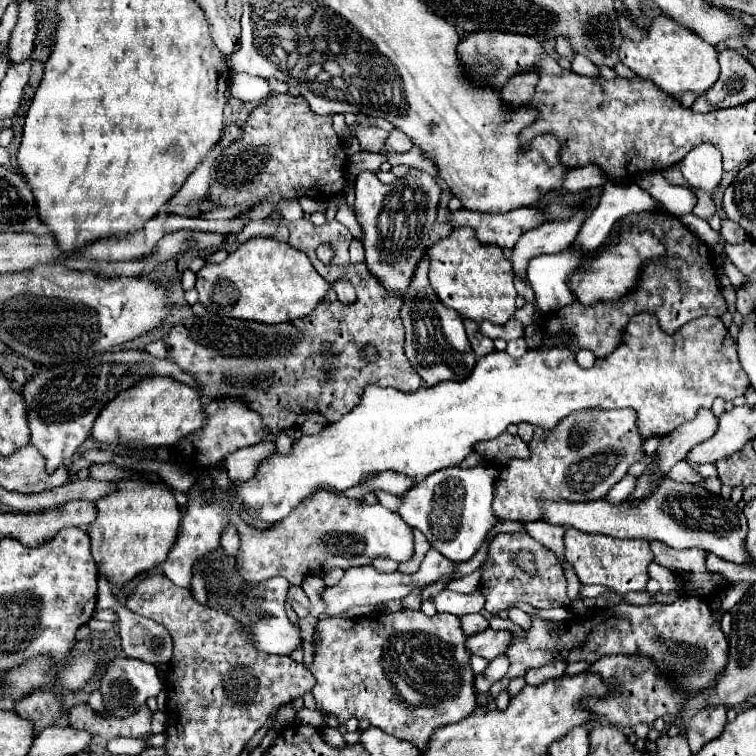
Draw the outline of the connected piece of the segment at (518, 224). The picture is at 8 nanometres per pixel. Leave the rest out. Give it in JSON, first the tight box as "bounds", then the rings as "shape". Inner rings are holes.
{"bounds":[450,208,548,248],"shape":[[[516,208],[504,214],[490,212],[472,212],[472,210],[456,210],[450,214],[450,224],[470,226],[476,232],[476,238],[482,244],[496,244],[500,248],[514,248],[522,234],[544,224],[548,216],[540,208]]]}

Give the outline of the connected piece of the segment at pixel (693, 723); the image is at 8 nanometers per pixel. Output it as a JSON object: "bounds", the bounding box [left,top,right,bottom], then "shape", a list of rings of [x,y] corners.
{"bounds":[686,708,726,754],"shape":[[[702,708],[686,724],[686,738],[692,754],[698,752],[708,740],[714,740],[726,724],[726,708]]]}

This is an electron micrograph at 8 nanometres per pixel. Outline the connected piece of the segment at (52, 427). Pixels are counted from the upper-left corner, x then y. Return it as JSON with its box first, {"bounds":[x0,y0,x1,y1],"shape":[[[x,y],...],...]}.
{"bounds":[22,352,198,472],"shape":[[[104,352],[90,360],[62,364],[50,370],[42,370],[28,380],[22,388],[22,398],[26,402],[28,412],[28,428],[30,428],[30,444],[38,448],[38,452],[46,458],[46,470],[52,472],[62,464],[70,464],[76,450],[90,436],[94,420],[98,412],[114,400],[126,388],[132,388],[144,376],[172,376],[184,384],[198,388],[190,374],[178,368],[172,360],[158,360],[148,352]]]}

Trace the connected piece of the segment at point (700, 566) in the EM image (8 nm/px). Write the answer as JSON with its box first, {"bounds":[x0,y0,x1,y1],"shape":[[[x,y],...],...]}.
{"bounds":[650,542,720,584],"shape":[[[650,542],[650,550],[654,554],[654,562],[670,568],[670,570],[690,570],[694,572],[694,578],[690,580],[692,584],[702,584],[704,580],[718,580],[720,576],[708,574],[706,570],[706,552],[698,548],[688,548],[688,550],[676,550],[670,548],[662,542]]]}

